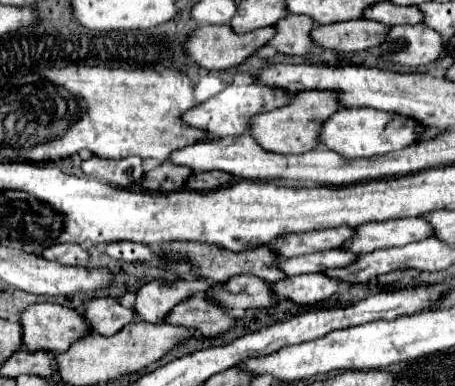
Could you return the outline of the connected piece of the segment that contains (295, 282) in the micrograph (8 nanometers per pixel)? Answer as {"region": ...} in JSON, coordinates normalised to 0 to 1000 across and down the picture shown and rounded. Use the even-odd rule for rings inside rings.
{"region":[[[681,707],[629,718],[602,738],[602,754],[611,769],[633,769],[646,785],[690,790],[725,775],[743,754],[743,738],[752,738],[743,723],[721,723],[712,707]]]}

